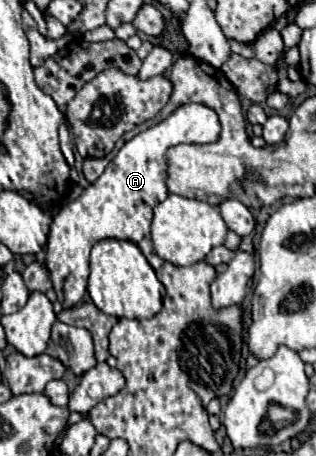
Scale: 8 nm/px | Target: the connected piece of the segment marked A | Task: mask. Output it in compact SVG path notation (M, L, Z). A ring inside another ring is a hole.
M194 102L182 104L166 120L128 140L94 184L90 184L74 202L60 206L46 242L46 264L52 260L58 262L56 268L70 268L70 274L62 284L64 308L72 308L86 293L88 256L98 240L118 238L140 242L150 234L152 210L170 194L166 188L166 150L178 144L210 144L218 140L220 132L218 114L210 106Z

